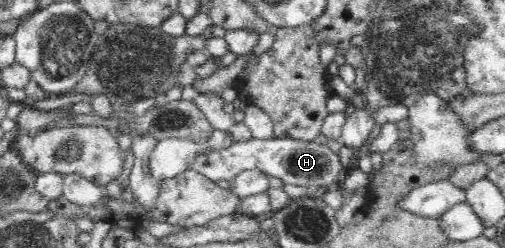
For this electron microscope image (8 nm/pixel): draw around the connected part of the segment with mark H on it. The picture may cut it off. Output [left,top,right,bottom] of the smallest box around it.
[190,137,346,187]

